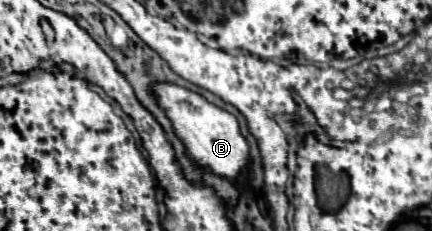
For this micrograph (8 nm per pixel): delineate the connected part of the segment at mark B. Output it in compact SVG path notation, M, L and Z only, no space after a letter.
M162 82L162 84L154 84L152 88L158 96L158 104L166 110L180 138L188 138L188 150L194 162L218 176L238 180L248 162L248 142L240 134L238 120L230 112L204 100L200 94L180 88L176 84Z

